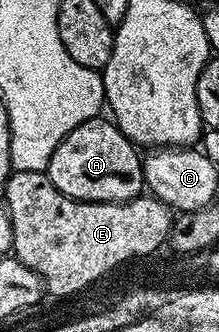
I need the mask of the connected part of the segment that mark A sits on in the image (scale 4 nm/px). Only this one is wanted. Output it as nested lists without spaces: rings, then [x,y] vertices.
[[[98,116],[74,127],[74,131],[58,143],[46,172],[58,191],[77,201],[129,201],[141,196],[145,188],[144,162],[141,154],[136,153],[139,153],[137,146],[115,121]]]

